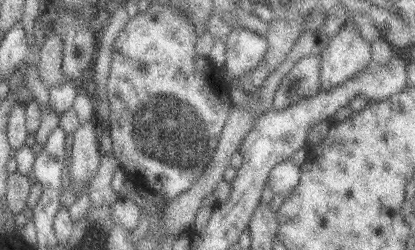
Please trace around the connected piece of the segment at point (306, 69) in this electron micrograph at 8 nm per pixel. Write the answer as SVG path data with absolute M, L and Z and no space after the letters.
M318 55L302 57L296 61L282 77L275 90L271 109L284 109L300 99L318 93L321 90L319 87L319 64Z

